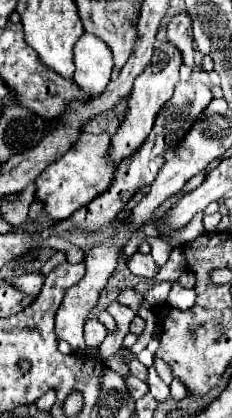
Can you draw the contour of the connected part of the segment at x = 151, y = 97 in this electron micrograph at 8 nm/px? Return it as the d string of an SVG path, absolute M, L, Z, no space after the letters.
M162 43L158 49L154 49L154 57L150 61L150 65L144 69L144 73L138 75L138 79L134 81L134 89L130 93L128 99L128 109L126 109L126 117L120 125L120 129L116 131L116 135L112 137L112 161L118 165L122 159L126 159L128 155L132 155L140 143L144 143L144 139L148 137L148 131L154 125L156 113L160 111L160 107L172 97L174 85L178 83L178 75L180 75L180 67L182 67L182 53L178 47L174 47L172 43Z

